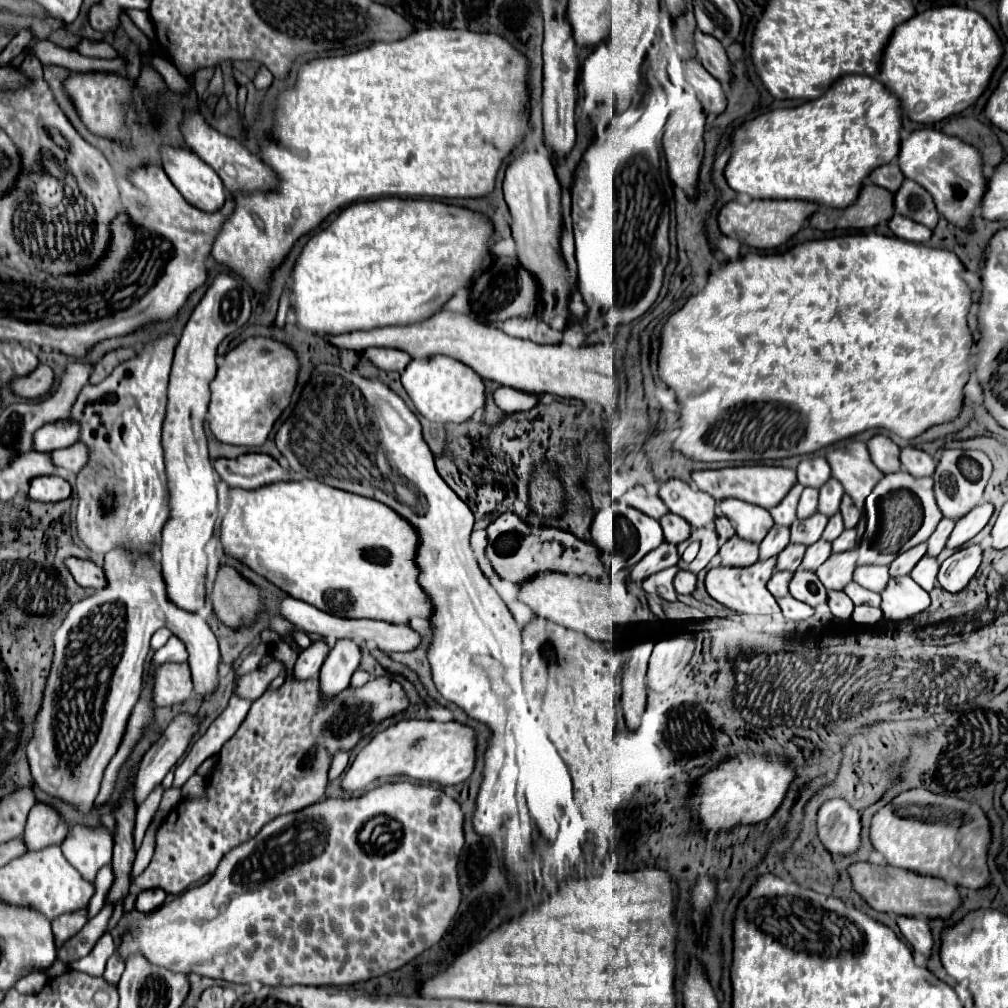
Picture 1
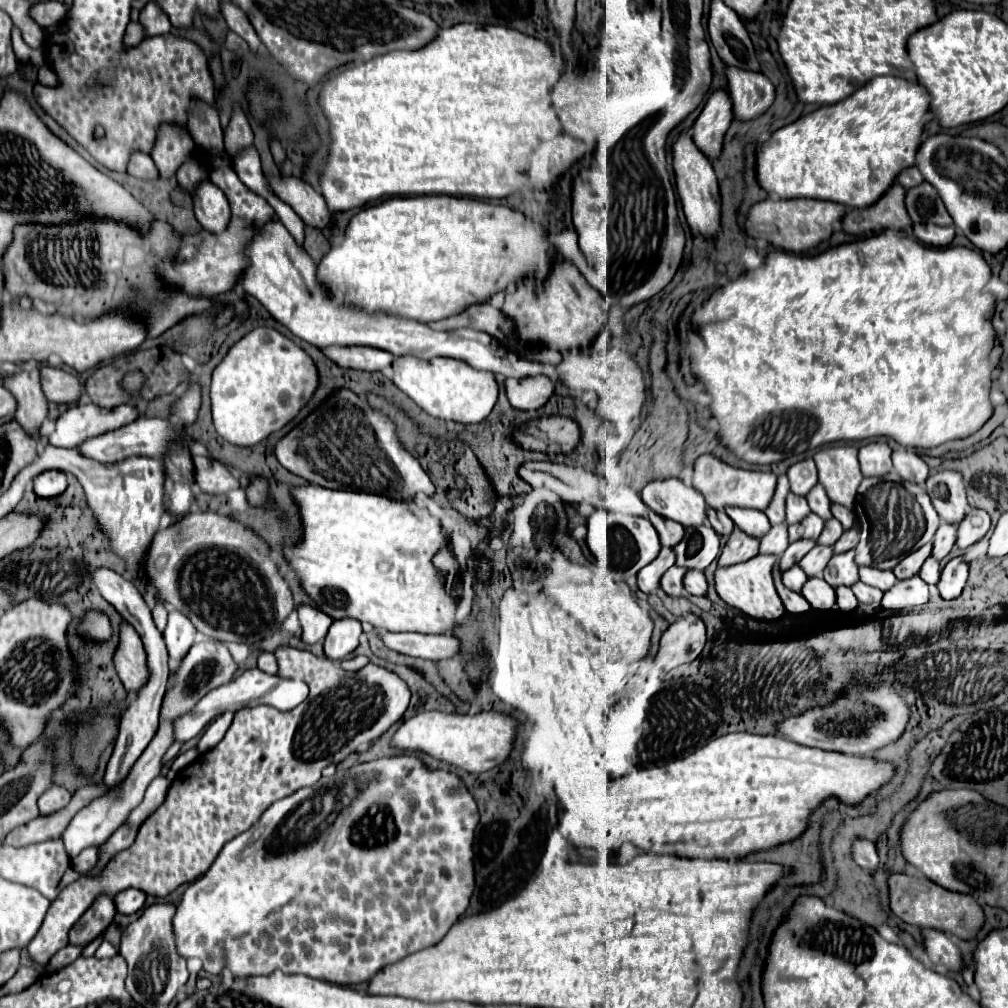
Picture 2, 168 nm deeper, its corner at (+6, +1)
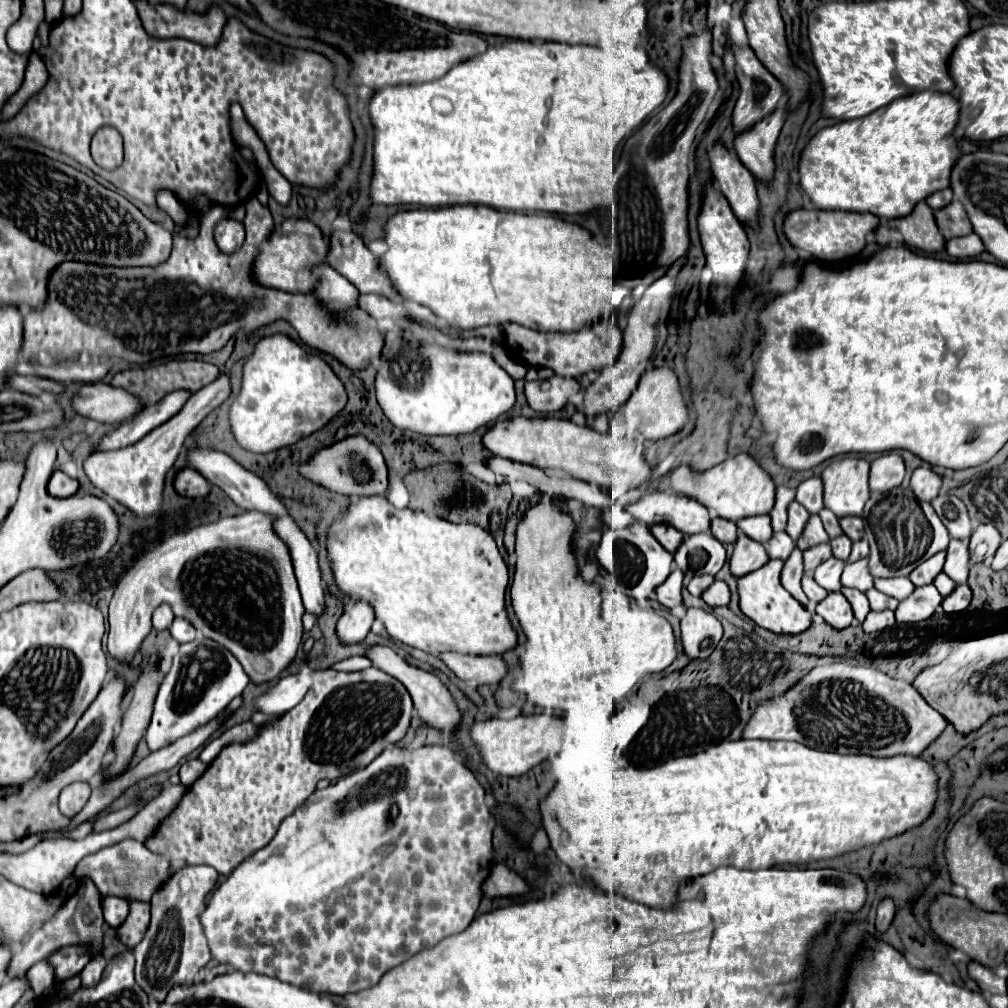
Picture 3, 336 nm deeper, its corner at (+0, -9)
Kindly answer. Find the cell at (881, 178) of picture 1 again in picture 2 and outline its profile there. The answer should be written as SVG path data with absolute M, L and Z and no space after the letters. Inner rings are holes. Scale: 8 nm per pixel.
M910 166L910 168L900 170L900 174L896 176L896 182L902 184L904 188L912 188L912 186L916 186L916 184L922 182L922 176L920 176L920 172L914 166Z

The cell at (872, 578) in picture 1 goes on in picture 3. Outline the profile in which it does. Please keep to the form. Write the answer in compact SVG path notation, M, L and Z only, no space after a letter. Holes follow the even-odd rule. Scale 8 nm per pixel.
M902 576L902 578L876 578L876 580L874 580L874 586L876 586L880 592L884 592L884 594L888 594L888 596L892 596L892 598L898 598L898 600L908 598L908 596L914 592L914 588L916 588L916 586L910 582L908 576Z

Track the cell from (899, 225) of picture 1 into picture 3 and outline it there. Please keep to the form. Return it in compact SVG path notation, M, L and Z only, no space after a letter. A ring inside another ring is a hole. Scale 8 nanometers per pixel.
M968 234L962 238L952 238L946 242L946 252L952 258L974 258L984 252L984 244L976 234Z

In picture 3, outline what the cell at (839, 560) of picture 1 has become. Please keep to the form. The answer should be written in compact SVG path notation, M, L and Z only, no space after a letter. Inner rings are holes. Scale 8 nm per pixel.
M862 558L858 562L852 562L852 564L844 566L842 586L858 588L860 592L866 592L874 586L874 578L870 576L870 570L868 570L868 558Z

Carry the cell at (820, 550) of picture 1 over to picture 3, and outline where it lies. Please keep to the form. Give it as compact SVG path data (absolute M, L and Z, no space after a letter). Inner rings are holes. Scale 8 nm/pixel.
M828 558L826 562L822 562L816 570L814 570L814 580L826 588L828 592L836 592L842 588L840 584L840 574L842 574L842 568L844 568L844 562L838 560L838 558Z

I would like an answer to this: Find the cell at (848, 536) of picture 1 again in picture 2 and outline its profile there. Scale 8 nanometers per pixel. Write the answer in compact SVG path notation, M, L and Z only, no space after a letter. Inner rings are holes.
M850 528L850 530L846 530L846 532L838 538L838 542L834 544L834 554L852 550L856 544L858 544L858 532L856 532L854 528Z

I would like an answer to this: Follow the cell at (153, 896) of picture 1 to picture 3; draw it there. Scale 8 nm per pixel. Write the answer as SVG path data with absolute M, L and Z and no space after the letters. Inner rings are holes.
M104 896L102 910L104 910L106 924L112 928L118 928L124 922L124 918L128 916L128 902L118 896Z

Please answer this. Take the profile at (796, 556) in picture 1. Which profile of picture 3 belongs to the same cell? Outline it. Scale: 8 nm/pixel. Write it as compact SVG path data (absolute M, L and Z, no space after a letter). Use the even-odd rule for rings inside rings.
M828 542L804 550L804 570L806 570L806 574L812 574L812 570L818 564L822 564L824 560L828 560L830 556L832 556L832 550L830 550L830 544Z

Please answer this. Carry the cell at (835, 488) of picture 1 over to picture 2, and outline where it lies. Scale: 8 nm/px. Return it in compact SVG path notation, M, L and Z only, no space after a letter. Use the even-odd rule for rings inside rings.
M816 484L816 486L808 492L806 500L808 500L808 504L810 504L810 510L816 512L822 520L832 518L832 514L830 514L830 504L832 504L832 502L830 502L830 498L828 498L824 486Z

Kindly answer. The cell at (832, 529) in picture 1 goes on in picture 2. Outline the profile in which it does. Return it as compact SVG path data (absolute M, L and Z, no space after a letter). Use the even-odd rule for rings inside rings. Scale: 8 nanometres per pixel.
M830 518L826 524L824 524L824 530L818 538L818 544L826 544L826 546L832 546L840 536L842 536L842 524L836 520L836 518Z

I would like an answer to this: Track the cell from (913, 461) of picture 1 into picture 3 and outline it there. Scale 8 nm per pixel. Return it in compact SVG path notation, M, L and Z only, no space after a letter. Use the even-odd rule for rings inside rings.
M920 466L914 470L912 480L910 480L910 488L914 492L914 496L918 500L934 500L938 496L938 490L942 486L942 478L930 468L930 466Z

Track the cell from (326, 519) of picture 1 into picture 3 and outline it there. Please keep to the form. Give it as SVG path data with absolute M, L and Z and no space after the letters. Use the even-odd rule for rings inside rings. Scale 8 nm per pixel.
M362 496L332 524L328 552L338 588L370 602L376 618L382 620L394 640L428 654L462 652L472 656L502 656L518 642L504 600L508 586L506 562L492 534L476 524L452 524L444 518L414 514L408 508L398 510L384 496Z

